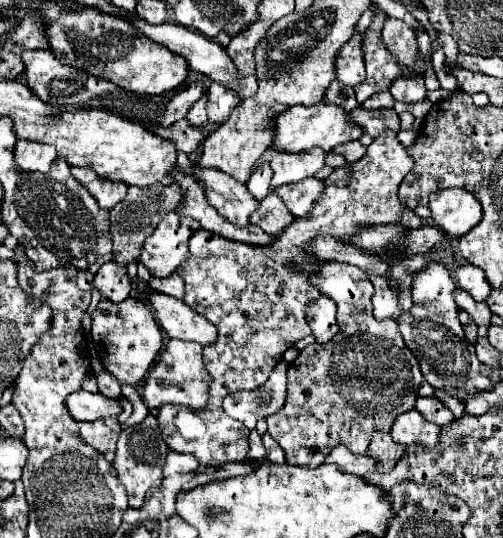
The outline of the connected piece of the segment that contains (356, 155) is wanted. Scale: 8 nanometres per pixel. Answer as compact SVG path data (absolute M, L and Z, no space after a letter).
M353 140L353 142L349 142L349 144L341 144L341 146L337 146L333 152L345 156L347 162L357 162L357 160L361 160L361 158L365 156L367 148L365 148L359 140Z

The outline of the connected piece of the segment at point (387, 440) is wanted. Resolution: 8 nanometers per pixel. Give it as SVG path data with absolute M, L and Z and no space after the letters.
M373 432L371 444L369 444L369 456L375 456L381 460L381 466L377 468L379 472L391 470L405 454L405 446L399 446L397 442L391 440L389 432Z

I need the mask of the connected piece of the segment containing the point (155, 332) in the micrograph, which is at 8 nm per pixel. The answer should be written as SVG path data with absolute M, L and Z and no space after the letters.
M127 298L119 304L101 300L95 312L91 314L91 318L93 318L91 336L105 370L111 372L119 380L119 384L129 384L133 388L139 388L155 356L163 346L161 328L157 326L149 306L137 298Z

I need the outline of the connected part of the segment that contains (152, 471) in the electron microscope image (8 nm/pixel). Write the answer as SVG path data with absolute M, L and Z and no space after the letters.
M149 414L141 424L137 424L135 428L127 428L125 432L121 432L119 436L119 444L117 444L117 456L115 456L115 470L119 476L119 482L125 486L127 496L129 496L129 506L131 508L139 508L145 504L145 494L151 486L159 486L163 480L163 464L165 458L169 454L169 448L161 436L159 424L155 420L153 414Z

